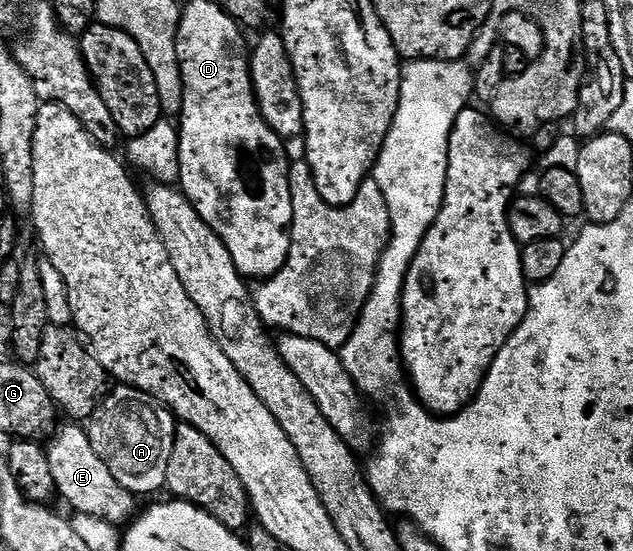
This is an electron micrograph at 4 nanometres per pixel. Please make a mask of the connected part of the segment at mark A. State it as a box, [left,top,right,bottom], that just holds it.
[87,384,175,496]

